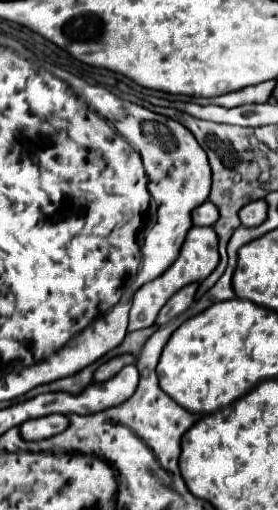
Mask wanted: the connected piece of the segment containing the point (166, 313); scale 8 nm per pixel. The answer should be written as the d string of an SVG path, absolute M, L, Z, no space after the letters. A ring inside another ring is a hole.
M191 282L191 284L183 286L179 292L175 292L173 298L167 302L167 306L163 306L163 310L159 312L159 318L157 318L159 322L155 322L155 324L161 326L161 324L169 322L171 318L175 318L177 314L181 314L183 310L187 310L187 306L193 302L193 296L195 296L197 288L199 288L199 284Z

